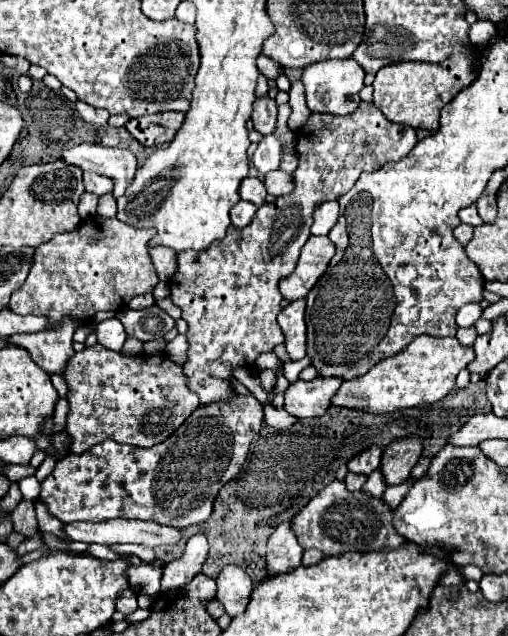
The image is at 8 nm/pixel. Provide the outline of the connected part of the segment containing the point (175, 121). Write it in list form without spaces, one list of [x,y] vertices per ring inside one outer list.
[[[166,112],[166,114],[150,114],[142,118],[132,118],[126,124],[126,130],[144,146],[168,144],[184,124],[182,112]]]

